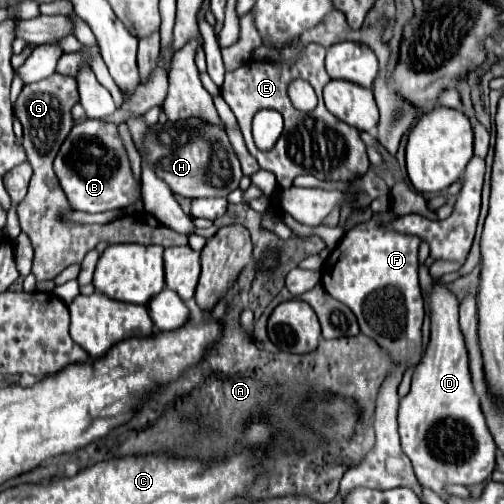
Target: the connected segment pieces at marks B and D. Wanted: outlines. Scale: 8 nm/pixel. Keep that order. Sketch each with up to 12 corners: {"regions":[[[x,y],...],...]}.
{"regions":[[[75,123],[53,171],[75,211],[139,197],[117,127]],[[439,279],[431,339],[399,403],[419,483],[483,483],[495,469],[459,329]]]}

